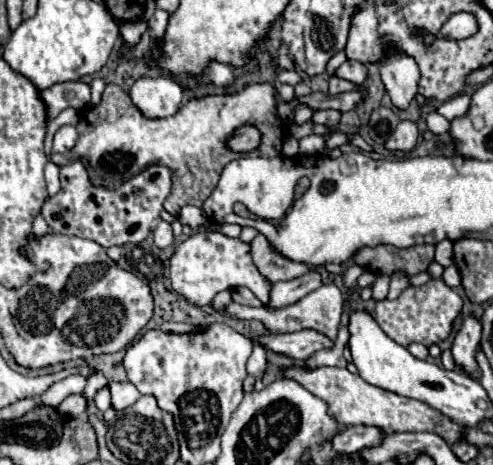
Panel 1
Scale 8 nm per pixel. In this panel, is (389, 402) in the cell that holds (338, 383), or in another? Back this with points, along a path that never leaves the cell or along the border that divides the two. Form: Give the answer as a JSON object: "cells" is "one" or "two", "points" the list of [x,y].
{"cells":"one","points":[[363,391]]}

